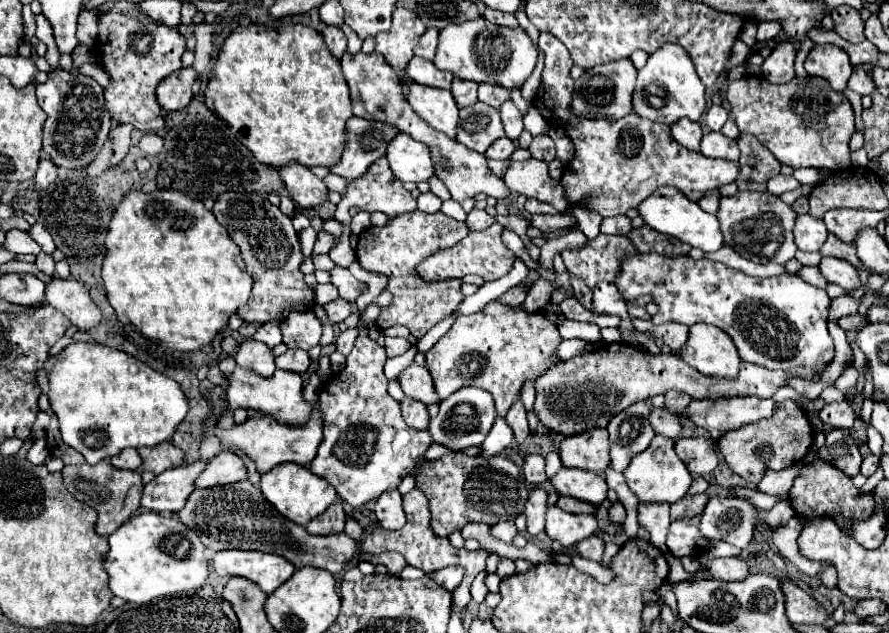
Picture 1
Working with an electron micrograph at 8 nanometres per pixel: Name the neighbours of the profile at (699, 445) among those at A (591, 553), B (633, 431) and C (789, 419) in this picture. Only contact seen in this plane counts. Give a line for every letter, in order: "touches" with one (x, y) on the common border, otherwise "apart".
A: apart
B: apart
C: touches (717, 450)

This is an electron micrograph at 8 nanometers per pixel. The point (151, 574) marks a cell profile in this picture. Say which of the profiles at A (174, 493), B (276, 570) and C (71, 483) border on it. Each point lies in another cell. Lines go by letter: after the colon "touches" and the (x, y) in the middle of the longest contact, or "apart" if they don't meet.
A: touches (154, 511)
B: touches (209, 561)
C: touches (121, 524)

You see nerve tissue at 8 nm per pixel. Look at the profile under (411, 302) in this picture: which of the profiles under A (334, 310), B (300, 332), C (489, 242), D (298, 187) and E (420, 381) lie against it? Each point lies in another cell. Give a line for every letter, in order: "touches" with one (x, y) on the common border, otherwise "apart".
A: apart
B: apart
C: touches (433, 254)
D: apart
E: apart

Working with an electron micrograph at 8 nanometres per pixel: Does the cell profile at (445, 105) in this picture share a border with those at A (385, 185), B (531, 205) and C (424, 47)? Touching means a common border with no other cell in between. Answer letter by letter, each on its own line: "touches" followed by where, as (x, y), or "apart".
A: apart
B: apart
C: apart

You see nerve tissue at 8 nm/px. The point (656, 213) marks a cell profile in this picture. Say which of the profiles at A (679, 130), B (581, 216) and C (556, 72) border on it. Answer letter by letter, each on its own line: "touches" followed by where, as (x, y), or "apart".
A: apart
B: apart
C: touches (672, 186)

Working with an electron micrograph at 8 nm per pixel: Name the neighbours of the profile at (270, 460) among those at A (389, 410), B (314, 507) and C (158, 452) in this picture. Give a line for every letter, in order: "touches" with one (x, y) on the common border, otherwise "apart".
A: touches (323, 423)
B: touches (287, 463)
C: apart

